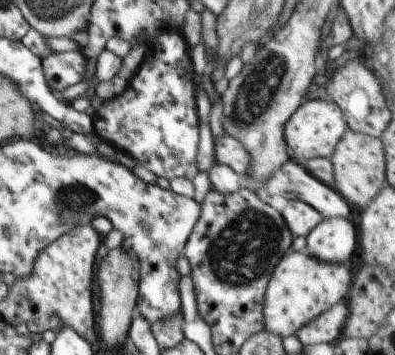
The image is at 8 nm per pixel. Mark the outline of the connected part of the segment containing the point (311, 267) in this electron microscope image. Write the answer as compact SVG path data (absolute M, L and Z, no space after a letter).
M290 250L276 264L270 276L263 309L265 329L282 339L296 336L301 327L339 301L345 300L351 281L348 264L323 262L304 250Z

